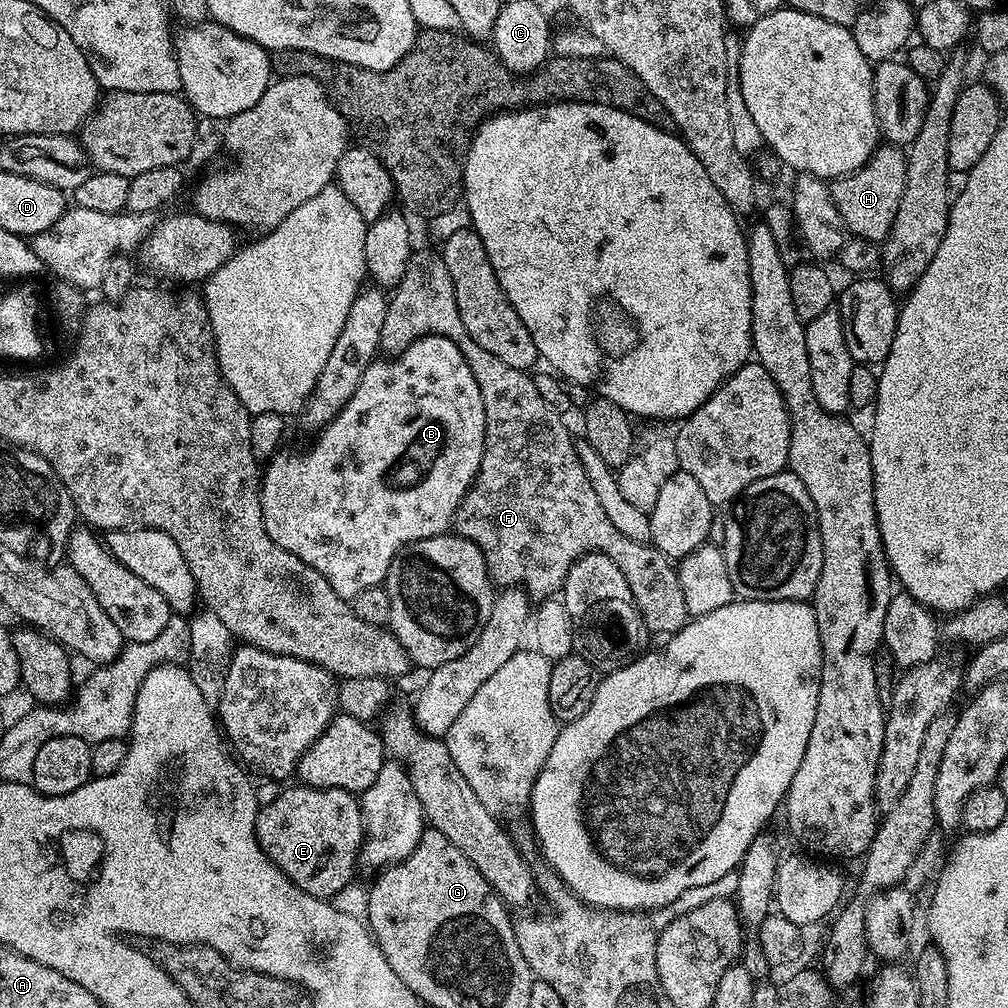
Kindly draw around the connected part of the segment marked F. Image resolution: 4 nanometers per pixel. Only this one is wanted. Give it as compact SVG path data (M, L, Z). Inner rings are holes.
M413 251L402 282L396 285L388 300L386 322L382 322L380 352L405 352L419 336L445 336L459 344L464 349L465 356L473 361L480 360L478 379L486 414L484 461L480 463L482 475L473 482L472 490L462 498L456 511L454 528L459 535L465 536L484 551L488 577L493 585L519 586L532 598L555 597L564 587L568 567L578 557L595 550L606 554L606 558L610 558L614 566L622 570L622 578L626 578L626 586L630 586L630 594L649 633L671 634L683 628L690 617L685 599L682 598L676 568L657 548L647 543L631 541L614 528L606 516L606 511L602 510L589 479L586 478L583 462L575 450L573 434L568 433L567 426L560 421L563 420L561 413L555 412L549 404L542 402L542 394L538 394L535 379L528 372L506 366L506 362L494 358L494 354L489 354L487 350L481 350L470 338L458 314L458 302L450 270L446 270L446 262L439 251Z

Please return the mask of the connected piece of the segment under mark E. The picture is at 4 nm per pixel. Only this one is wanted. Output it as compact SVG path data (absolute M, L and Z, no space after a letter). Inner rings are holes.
M307 786L285 787L274 802L266 806L256 818L256 840L260 849L306 894L320 900L331 901L352 880L352 871L358 868L360 848L364 845L364 819L360 813L360 801L355 795L337 788L309 788ZM316 800L332 800L332 832L328 829L328 816Z

